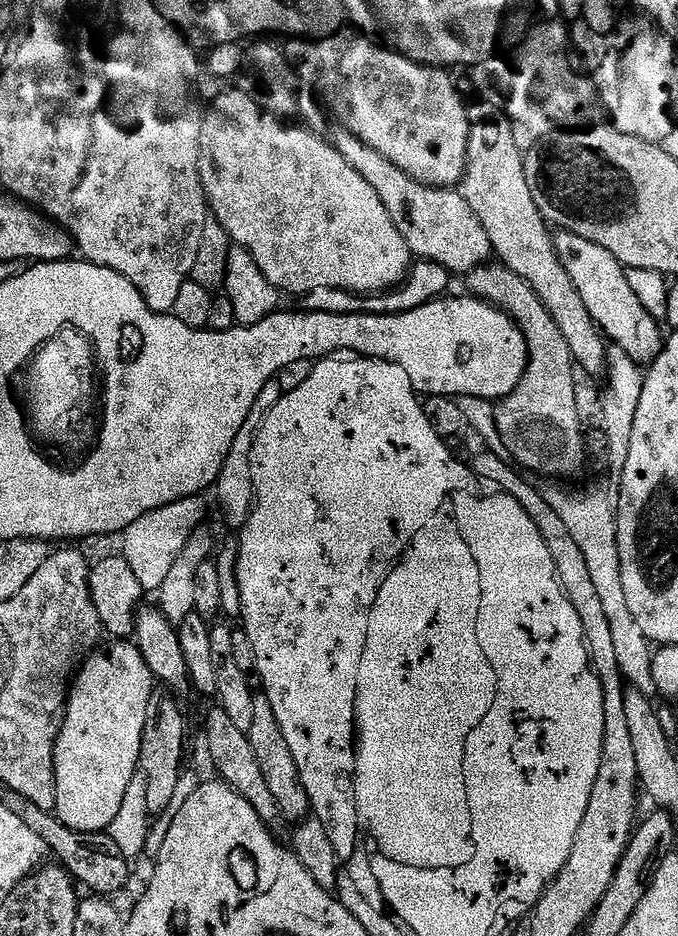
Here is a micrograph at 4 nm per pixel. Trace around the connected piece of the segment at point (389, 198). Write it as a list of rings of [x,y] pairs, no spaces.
[[[340,126],[337,129],[330,136],[332,147],[342,154],[351,168],[366,178],[366,182],[370,182],[370,186],[374,186],[374,194],[382,198],[386,214],[394,218],[394,226],[398,226],[398,234],[406,238],[406,246],[412,251],[413,257],[429,260],[450,274],[467,274],[493,259],[490,238],[486,230],[482,230],[482,222],[478,222],[474,210],[470,210],[459,191],[428,188],[425,184],[412,180],[402,170],[398,170],[398,166],[382,158],[382,154],[370,150],[370,146],[366,146],[347,128]]]

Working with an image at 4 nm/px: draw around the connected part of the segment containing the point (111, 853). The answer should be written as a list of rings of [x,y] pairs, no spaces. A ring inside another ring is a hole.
[[[54,814],[45,815],[43,819],[44,828],[42,827],[40,837],[45,849],[61,860],[57,861],[77,885],[85,884],[92,894],[112,894],[108,892],[120,892],[127,886],[129,861],[121,855],[108,834],[70,830],[70,826],[66,826]]]

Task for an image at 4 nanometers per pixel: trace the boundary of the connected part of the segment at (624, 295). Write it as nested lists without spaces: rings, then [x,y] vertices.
[[[557,231],[554,243],[561,266],[566,270],[570,282],[574,282],[574,290],[578,290],[582,302],[586,302],[586,310],[590,310],[590,318],[601,333],[615,347],[626,352],[635,364],[655,364],[662,351],[662,336],[660,340],[660,328],[656,325],[659,323],[657,317],[647,312],[642,302],[638,302],[624,265],[614,258],[614,254],[610,254],[610,250],[572,232]]]

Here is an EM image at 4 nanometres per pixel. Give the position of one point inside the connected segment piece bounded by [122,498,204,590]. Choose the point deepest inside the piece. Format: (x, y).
(150, 546)

